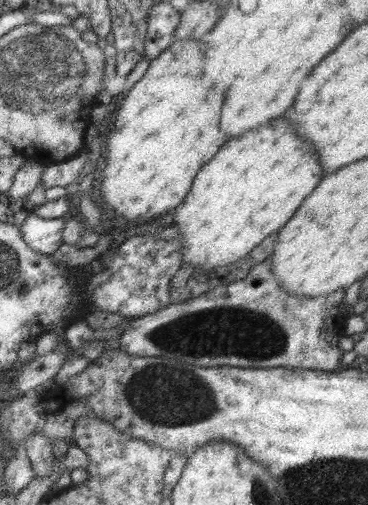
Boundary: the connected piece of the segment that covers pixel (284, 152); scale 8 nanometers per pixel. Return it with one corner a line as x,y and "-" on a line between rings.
285,118
269,120
241,134
239,138
227,140
219,152
199,168
183,202
169,214
172,224
179,232
181,263
189,264
195,271
207,273
243,258
293,216
303,198
317,186
319,178
321,168
313,156
313,150
309,150
309,146
297,138

